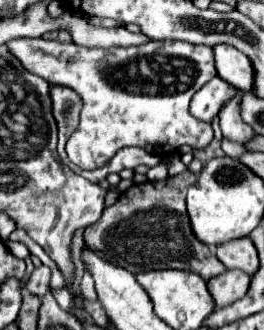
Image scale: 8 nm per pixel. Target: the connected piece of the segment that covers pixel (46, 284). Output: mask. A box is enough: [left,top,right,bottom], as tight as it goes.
[26,266,52,296]

